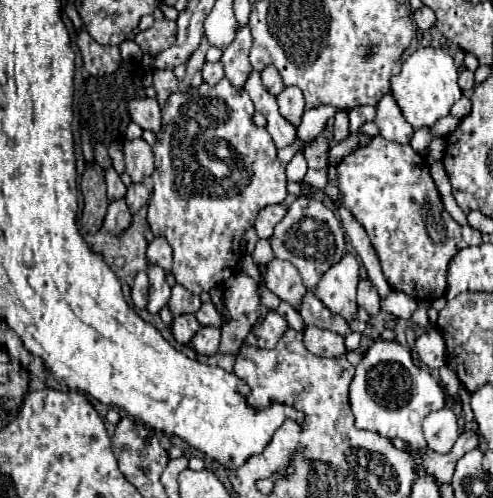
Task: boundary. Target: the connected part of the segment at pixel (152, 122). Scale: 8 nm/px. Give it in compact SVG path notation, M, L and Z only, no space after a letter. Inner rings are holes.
M139 98L135 102L129 102L131 120L137 122L143 130L159 132L161 130L161 112L157 98Z

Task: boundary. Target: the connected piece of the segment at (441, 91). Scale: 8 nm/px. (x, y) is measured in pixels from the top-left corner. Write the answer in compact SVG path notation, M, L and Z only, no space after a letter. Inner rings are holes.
M419 48L403 62L401 72L391 78L391 94L401 108L405 120L415 130L423 126L433 126L439 118L449 114L451 106L461 98L457 74L459 72L453 58L441 48Z

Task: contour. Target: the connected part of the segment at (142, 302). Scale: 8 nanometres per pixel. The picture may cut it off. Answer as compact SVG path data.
M139 272L135 276L133 288L131 288L131 300L137 308L145 308L147 306L147 294L149 294L149 280L147 280L147 272Z

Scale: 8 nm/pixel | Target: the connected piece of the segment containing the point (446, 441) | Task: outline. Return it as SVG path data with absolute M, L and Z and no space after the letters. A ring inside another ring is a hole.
M451 408L431 412L423 420L423 432L425 432L427 446L433 452L447 454L453 448L455 438L459 436L459 426L457 426L455 412Z

